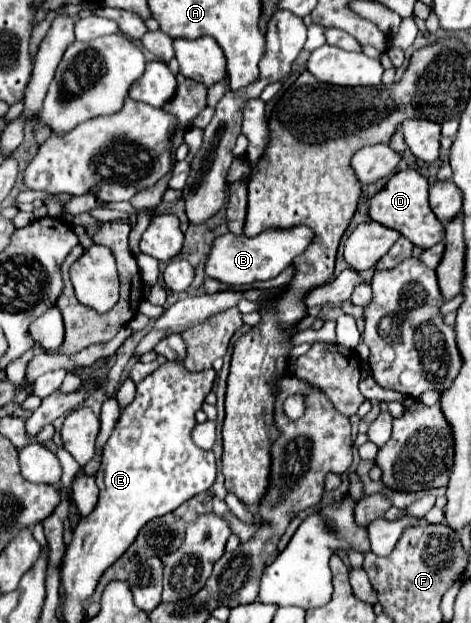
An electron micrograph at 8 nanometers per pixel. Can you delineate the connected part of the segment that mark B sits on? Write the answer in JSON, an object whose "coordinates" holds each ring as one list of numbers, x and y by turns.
{"coordinates":[[304,226,294,228,270,228,262,234,248,238,248,236,236,236,232,232,226,232,224,236,218,236,212,244,212,250,206,258,206,276,216,278,220,282,232,284,232,286,244,286,252,282,264,282,274,276,278,276,284,268,292,264,296,256,300,256,306,246,312,242,312,230]]}

